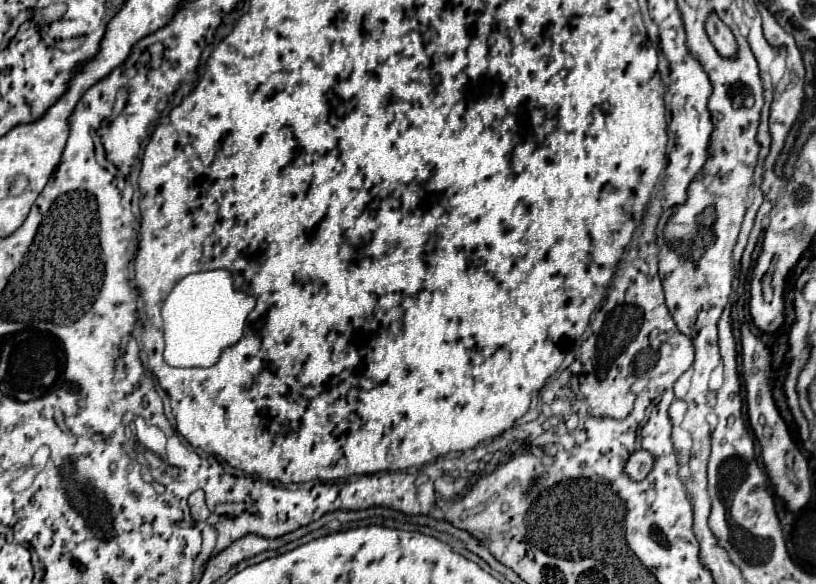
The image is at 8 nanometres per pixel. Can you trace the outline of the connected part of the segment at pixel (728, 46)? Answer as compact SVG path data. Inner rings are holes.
M717 15L707 19L707 27L705 29L707 29L707 35L709 35L711 43L715 45L715 49L719 51L721 57L733 59L737 55L737 41L735 41L735 37L733 37L731 29Z

